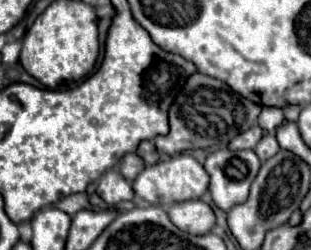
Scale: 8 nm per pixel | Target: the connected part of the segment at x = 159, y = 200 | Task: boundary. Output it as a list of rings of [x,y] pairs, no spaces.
[[[177,154],[177,156],[169,158],[169,160],[163,160],[163,162],[157,162],[153,166],[147,166],[133,180],[135,194],[141,200],[149,202],[149,204],[171,204],[171,202],[201,198],[207,188],[209,188],[209,174],[207,174],[207,170],[189,154]]]

